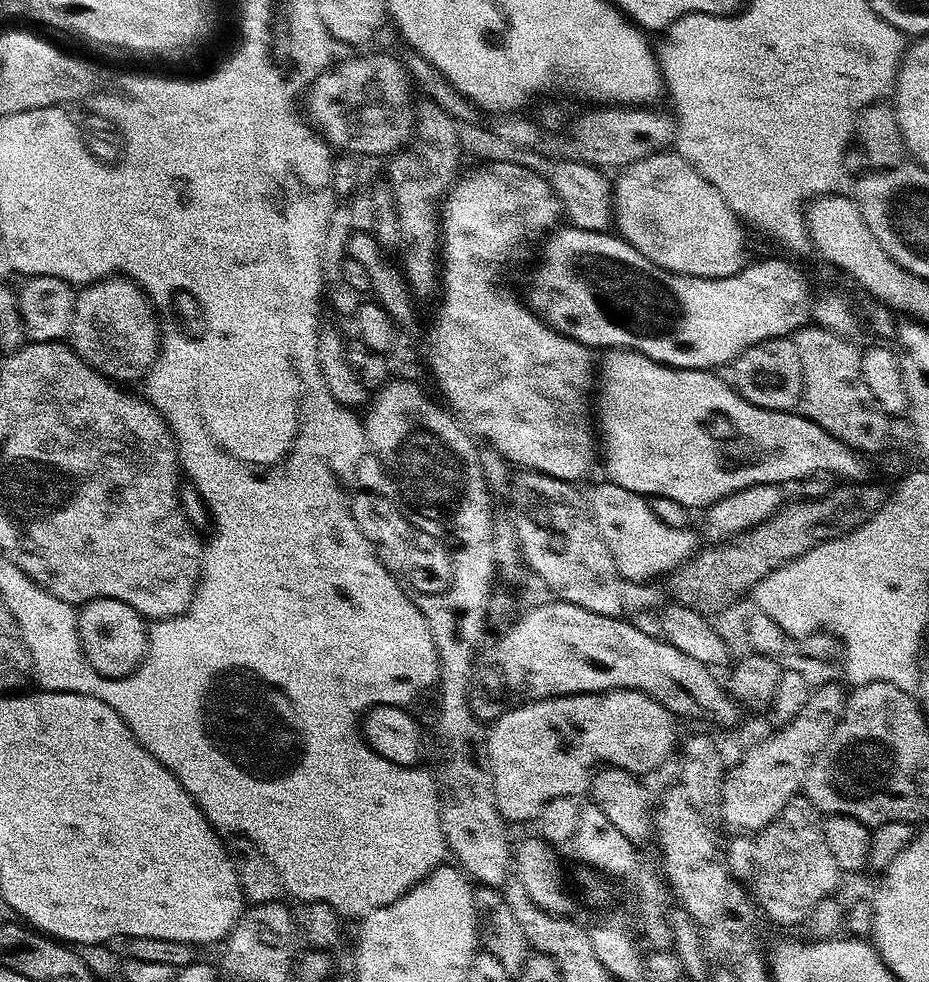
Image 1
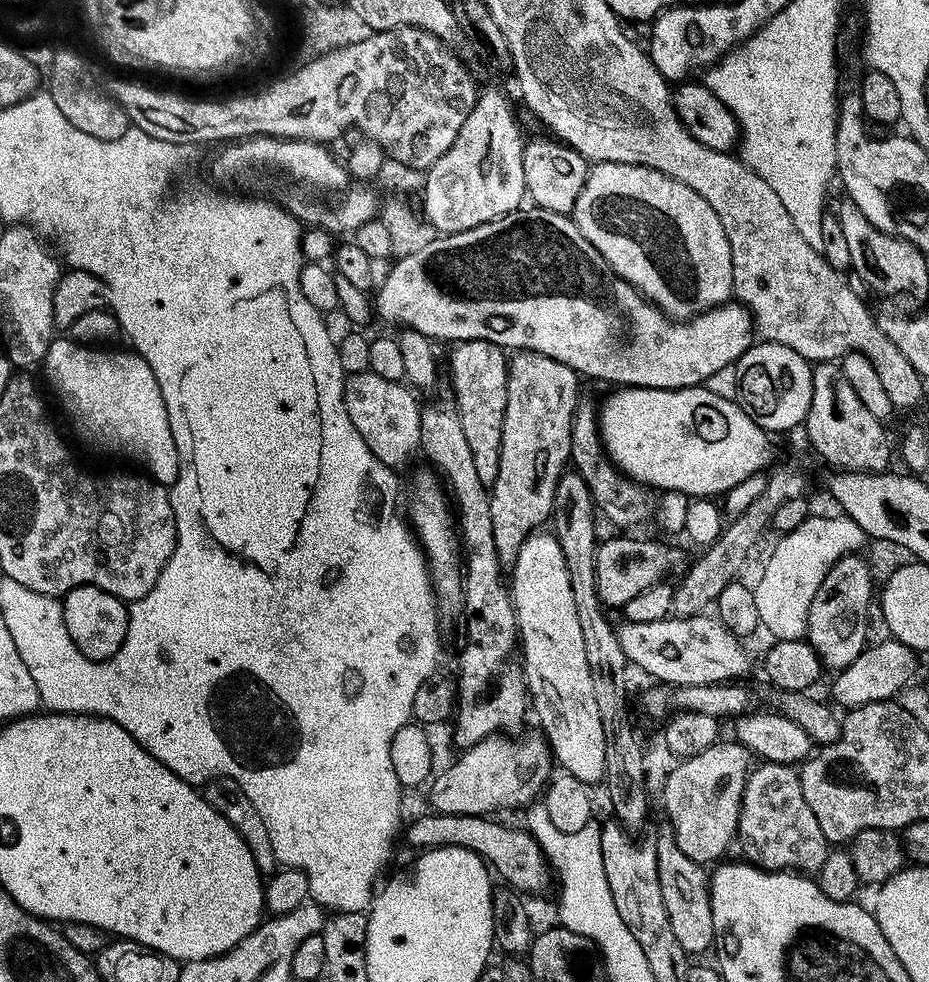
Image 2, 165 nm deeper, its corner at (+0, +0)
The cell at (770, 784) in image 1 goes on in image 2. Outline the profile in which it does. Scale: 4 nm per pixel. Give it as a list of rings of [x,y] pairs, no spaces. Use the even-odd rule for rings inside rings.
[[[715,742],[701,753],[683,757],[669,772],[662,790],[678,850],[701,866],[720,857],[737,839],[736,818],[750,771],[750,753],[743,744],[731,743]]]

